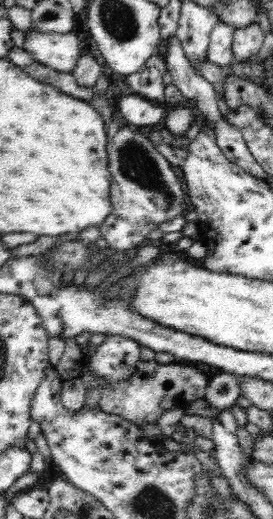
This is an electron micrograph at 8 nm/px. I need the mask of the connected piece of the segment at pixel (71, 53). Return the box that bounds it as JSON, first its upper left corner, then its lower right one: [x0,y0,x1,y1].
[22,27,81,73]

